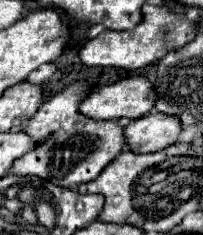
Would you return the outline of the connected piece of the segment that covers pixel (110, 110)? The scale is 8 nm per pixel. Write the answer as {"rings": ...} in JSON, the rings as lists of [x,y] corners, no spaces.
{"rings":[[[130,76],[108,84],[104,88],[94,88],[80,104],[80,114],[92,120],[118,120],[118,118],[142,118],[152,110],[152,84],[144,76]]]}

